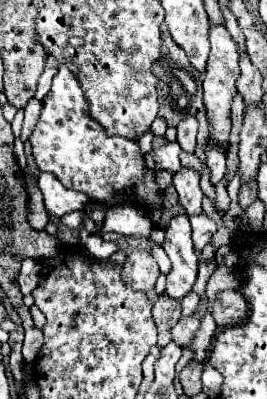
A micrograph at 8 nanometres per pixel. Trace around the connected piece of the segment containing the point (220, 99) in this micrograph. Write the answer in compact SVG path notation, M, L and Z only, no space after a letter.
M210 23L210 57L208 57L208 65L204 71L204 107L206 107L206 115L212 123L212 139L216 145L228 145L228 135L230 135L230 101L236 93L236 79L240 75L240 67L238 67L238 47L232 39L232 35L228 33L226 25L212 25Z

